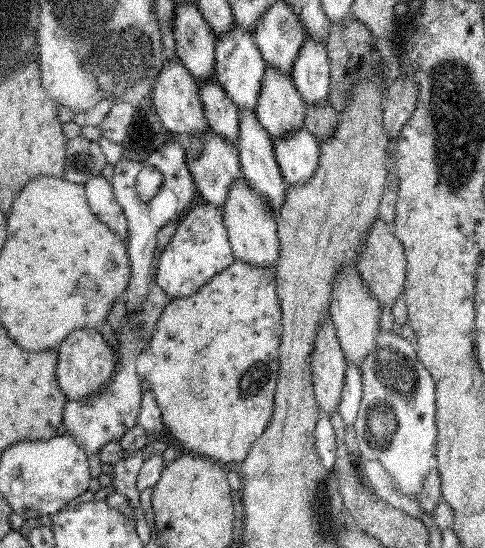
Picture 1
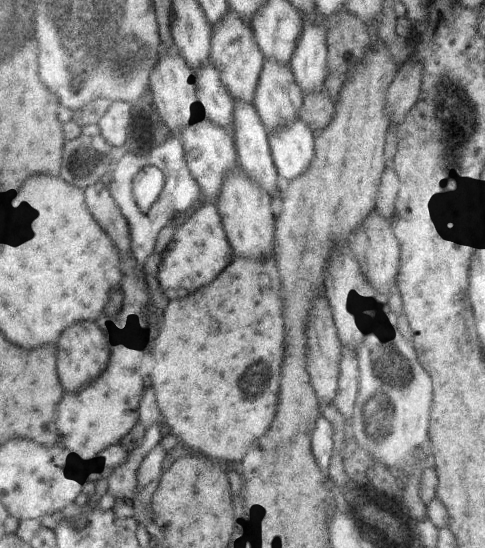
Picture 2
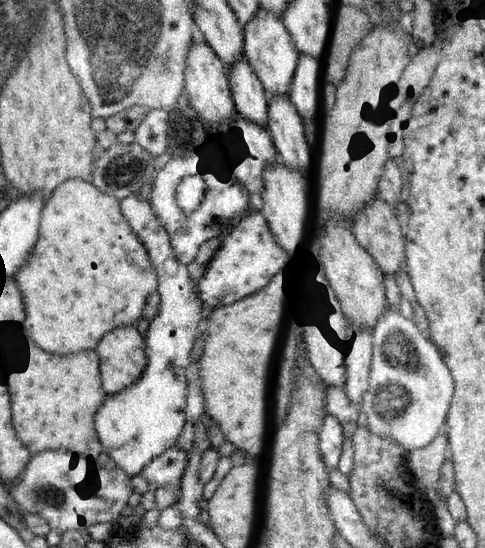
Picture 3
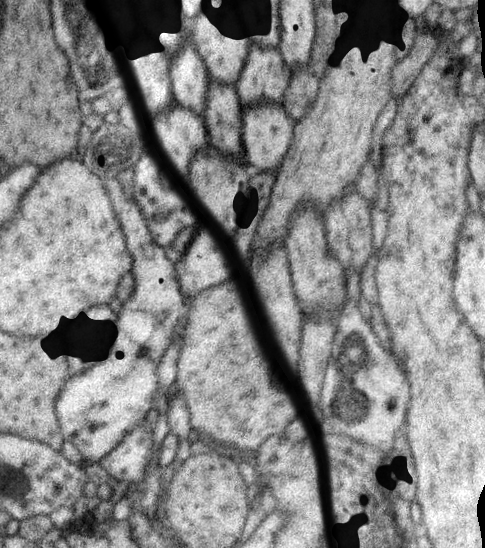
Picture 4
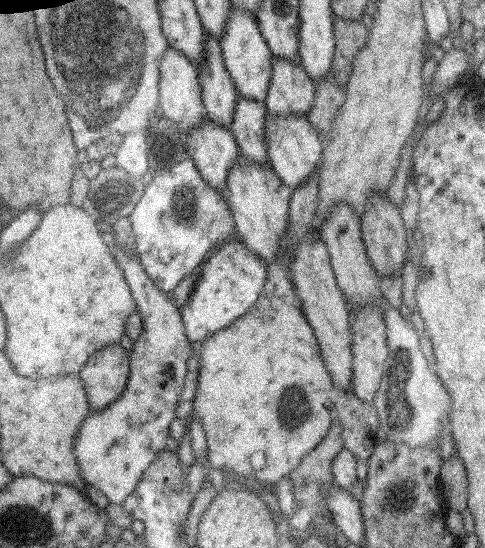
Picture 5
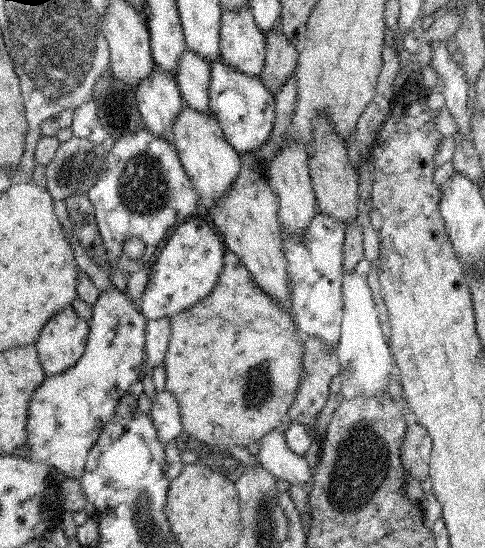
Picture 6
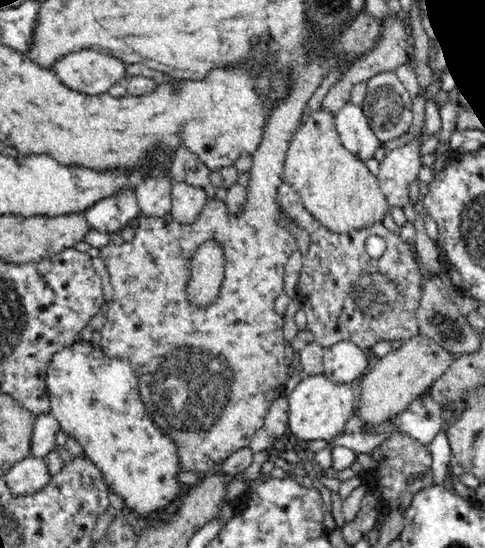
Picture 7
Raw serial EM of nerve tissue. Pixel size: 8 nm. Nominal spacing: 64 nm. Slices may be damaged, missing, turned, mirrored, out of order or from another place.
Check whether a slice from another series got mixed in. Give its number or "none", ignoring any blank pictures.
7

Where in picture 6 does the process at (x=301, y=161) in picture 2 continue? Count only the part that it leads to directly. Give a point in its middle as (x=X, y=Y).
(x=247, y=111)

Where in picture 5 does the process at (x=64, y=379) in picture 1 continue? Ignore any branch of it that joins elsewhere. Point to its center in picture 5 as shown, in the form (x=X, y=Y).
(x=105, y=382)

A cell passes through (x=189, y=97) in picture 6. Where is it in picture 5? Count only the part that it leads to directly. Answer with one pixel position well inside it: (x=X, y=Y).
(x=250, y=127)

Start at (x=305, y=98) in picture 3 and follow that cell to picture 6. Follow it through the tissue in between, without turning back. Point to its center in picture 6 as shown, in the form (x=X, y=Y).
(x=244, y=45)

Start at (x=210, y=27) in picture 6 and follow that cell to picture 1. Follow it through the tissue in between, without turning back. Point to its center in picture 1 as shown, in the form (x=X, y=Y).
(x=240, y=68)

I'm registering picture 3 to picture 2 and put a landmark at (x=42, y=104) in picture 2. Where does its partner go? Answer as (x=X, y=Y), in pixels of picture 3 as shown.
(x=76, y=114)

